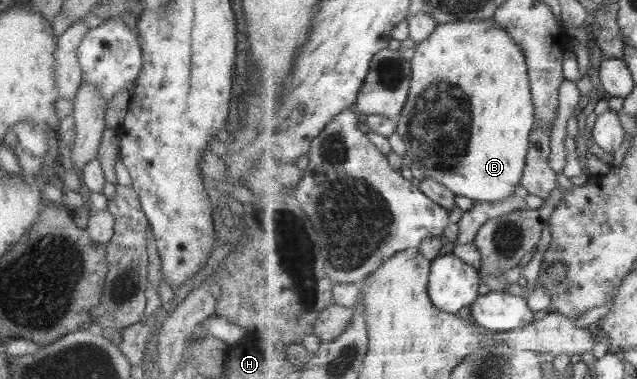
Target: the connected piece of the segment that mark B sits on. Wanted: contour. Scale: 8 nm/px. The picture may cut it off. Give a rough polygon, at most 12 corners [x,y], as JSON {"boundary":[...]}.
{"boundary":[[492,19],[418,43],[398,132],[475,201],[520,186],[527,57]]}

